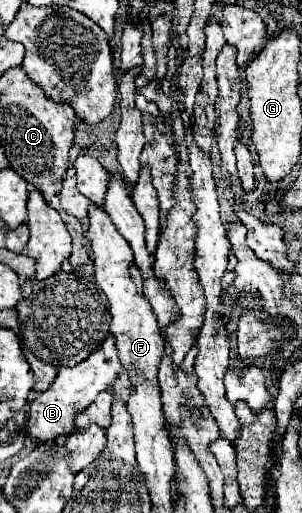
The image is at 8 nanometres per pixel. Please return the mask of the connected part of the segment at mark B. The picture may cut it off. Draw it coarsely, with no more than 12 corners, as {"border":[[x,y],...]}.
{"border":[[114,336],[72,368],[58,368],[30,404],[36,442],[74,432],[98,392],[126,402],[130,376]]}

